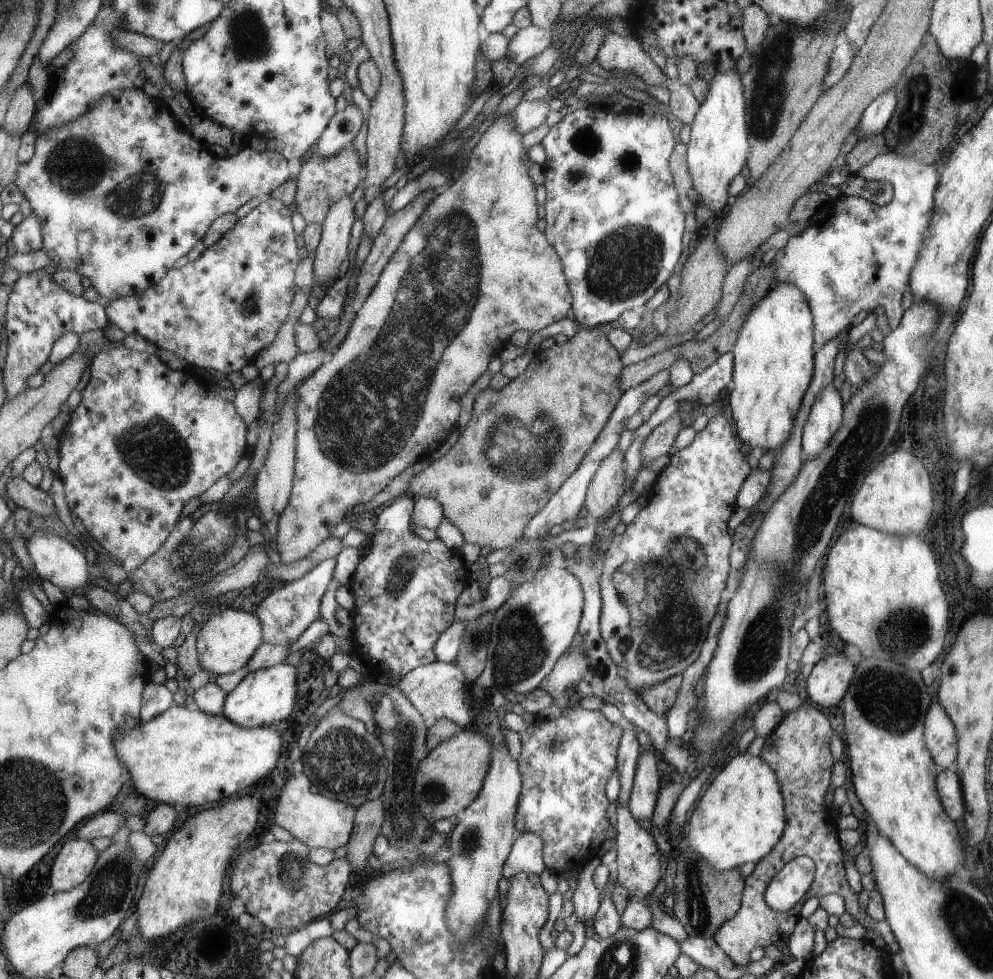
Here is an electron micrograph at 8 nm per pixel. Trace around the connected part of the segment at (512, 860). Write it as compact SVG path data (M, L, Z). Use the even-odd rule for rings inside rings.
M529 831L522 832L519 838L515 839L514 848L506 858L506 866L502 870L503 878L508 879L519 871L541 874L546 868L542 848L543 841L537 835Z

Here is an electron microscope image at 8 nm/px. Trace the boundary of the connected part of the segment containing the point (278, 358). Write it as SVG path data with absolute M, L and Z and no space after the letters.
M309 287L298 290L290 314L287 316L282 330L279 330L278 338L275 338L275 342L263 350L256 359L254 365L258 369L265 368L270 364L289 364L300 354L299 344L297 344L297 328L299 328L299 318L309 304L309 292L312 291L315 291L315 288Z

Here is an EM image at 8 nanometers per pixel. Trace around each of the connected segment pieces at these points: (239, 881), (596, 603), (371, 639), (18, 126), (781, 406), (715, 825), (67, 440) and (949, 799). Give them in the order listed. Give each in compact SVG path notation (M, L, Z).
M267 838L253 850L239 852L231 862L229 886L233 896L243 900L247 913L276 932L286 928L303 929L323 916L331 916L345 896L347 884L353 881L353 864L348 855L328 865L317 864L309 854L311 848L295 838L291 842Z
M591 545L577 546L574 553L579 560L575 558L567 559L564 557L560 550L561 546L556 548L553 553L555 557L561 557L565 562L565 566L569 568L569 572L577 578L580 582L581 590L583 591L583 606L581 618L578 622L578 631L575 637L581 638L581 644L584 648L584 655L586 659L589 659L589 666L583 673L581 680L575 686L575 692L583 698L588 694L594 694L597 698L601 698L603 703L613 704L621 712L622 717L626 718L635 726L639 726L649 734L649 738L652 740L652 747L655 751L662 754L664 762L675 767L680 774L683 774L685 770L685 762L691 751L688 748L688 744L682 744L679 737L671 739L667 736L667 727L665 726L666 721L661 717L658 717L655 713L650 712L649 708L641 701L641 697L637 696L632 689L627 686L625 679L622 679L617 672L616 664L613 664L612 658L608 653L604 638L601 636L599 621L600 621L600 588L598 583L599 569L595 568L590 559L592 553Z
M402 494L400 497L387 502L374 513L375 533L369 540L367 554L359 560L357 571L359 574L359 614L353 614L353 619L355 620L355 636L352 639L354 644L352 654L358 657L359 661L361 661L366 668L367 673L372 675L381 672L393 672L393 674L403 677L417 666L424 666L435 662L435 642L438 641L438 638L441 637L451 625L451 622L453 621L453 612L455 612L455 600L457 600L457 596L465 590L465 586L469 584L469 572L467 572L463 560L461 560L453 550L450 550L449 547L445 546L445 544L438 539L436 541L425 542L421 540L421 538L415 536L410 519L410 515L414 509L414 502L415 498L410 494Z
M25 82L13 94L1 128L7 128L9 134L22 136L29 130L31 120L34 120L36 108L35 98L33 98L33 86L29 82Z
M775 283L746 312L733 343L731 416L749 451L755 447L778 450L794 426L803 393L814 372L811 312L806 295L791 283Z
M746 752L738 753L723 766L705 792L700 794L689 816L688 844L708 862L708 865L718 871L739 867L744 862L755 864L774 848L774 844L782 836L785 821L780 784L775 772L761 757Z
M123 345L97 354L89 366L88 376L81 389L82 401L71 413L70 423L58 438L60 442L59 478L64 484L66 502L71 514L81 520L81 524L90 535L112 555L117 563L122 561L119 566L125 572L133 572L153 554L156 554L171 537L181 518L181 510L187 506L189 500L207 492L211 486L215 485L215 482L233 472L233 468L248 455L247 428L249 428L249 424L241 418L233 401L229 402L215 392L211 392L204 382L191 376L185 369L171 370L165 362L161 362L161 358L156 353L146 354L125 348Z
M954 767L941 769L936 778L936 790L947 816L951 819L961 818L964 800L961 783Z

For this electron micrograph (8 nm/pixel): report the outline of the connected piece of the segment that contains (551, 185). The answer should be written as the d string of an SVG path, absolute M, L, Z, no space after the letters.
M593 106L591 108L577 108L573 112L563 115L561 119L550 126L548 132L540 140L545 154L544 167L544 212L546 222L544 234L547 242L557 251L562 261L562 270L569 282L570 293L574 297L571 305L571 318L578 326L586 329L597 328L601 325L609 325L621 314L630 311L631 308L641 307L645 304L655 290L665 282L673 272L673 266L677 260L681 260L681 234L683 234L683 212L677 206L677 191L673 188L673 177L668 167L668 158L673 150L673 132L667 124L667 116L652 114L651 112L629 113L613 112L609 106Z

